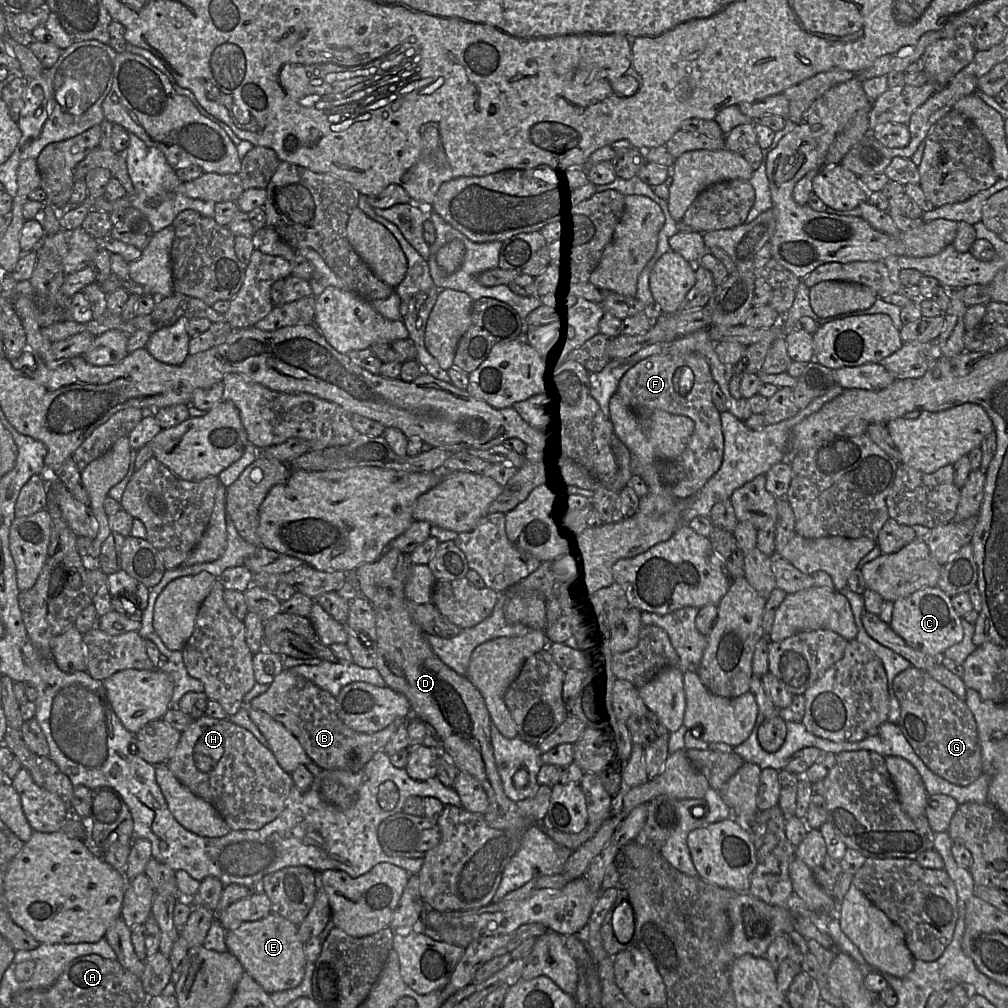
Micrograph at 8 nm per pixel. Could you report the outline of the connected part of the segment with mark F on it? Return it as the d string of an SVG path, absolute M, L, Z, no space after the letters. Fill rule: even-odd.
M700 353L649 356L627 372L619 383L617 393L635 413L663 410L686 416L694 422L694 433L683 453L673 461L657 465L663 482L675 498L687 498L699 491L722 465L724 436L720 413L711 395L715 384L710 366Z

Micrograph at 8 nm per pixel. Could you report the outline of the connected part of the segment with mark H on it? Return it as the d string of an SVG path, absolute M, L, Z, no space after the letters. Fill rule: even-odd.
M206 714L194 719L190 726L181 732L181 738L177 748L167 764L171 772L184 786L196 796L206 800L216 808L231 830L258 830L273 821L284 810L286 800L290 794L292 786L294 785L291 774L281 768L271 750L263 746L250 731L233 723L228 718L216 719L209 717Z

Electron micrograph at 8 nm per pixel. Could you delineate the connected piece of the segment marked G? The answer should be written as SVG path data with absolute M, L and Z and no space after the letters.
M910 667L893 682L900 705L898 726L916 755L936 775L959 786L968 786L982 774L981 745L974 716L965 701L932 678L927 671Z

